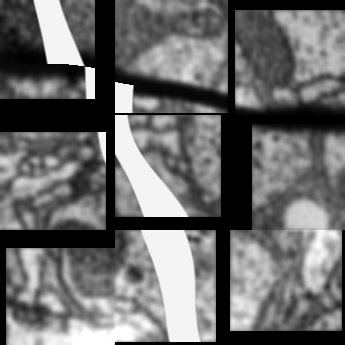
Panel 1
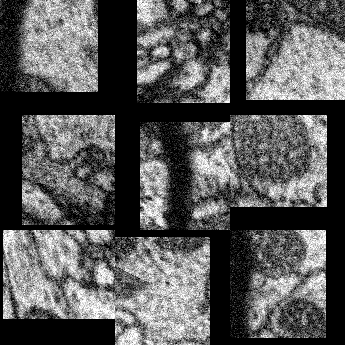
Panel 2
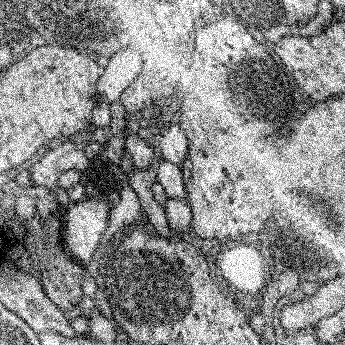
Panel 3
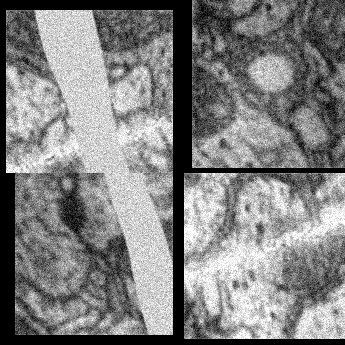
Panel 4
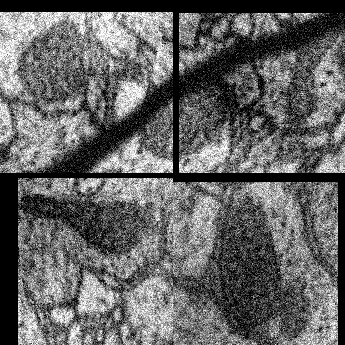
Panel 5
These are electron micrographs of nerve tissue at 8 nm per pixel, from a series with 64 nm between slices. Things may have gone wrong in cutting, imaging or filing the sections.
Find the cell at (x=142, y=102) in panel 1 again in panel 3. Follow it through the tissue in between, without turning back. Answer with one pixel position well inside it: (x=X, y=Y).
(x=102, y=112)

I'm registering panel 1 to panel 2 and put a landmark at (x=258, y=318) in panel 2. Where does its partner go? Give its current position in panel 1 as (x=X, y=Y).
(x=326, y=273)

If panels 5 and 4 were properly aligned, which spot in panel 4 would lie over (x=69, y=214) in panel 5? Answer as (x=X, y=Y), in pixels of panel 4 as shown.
(x=152, y=22)

